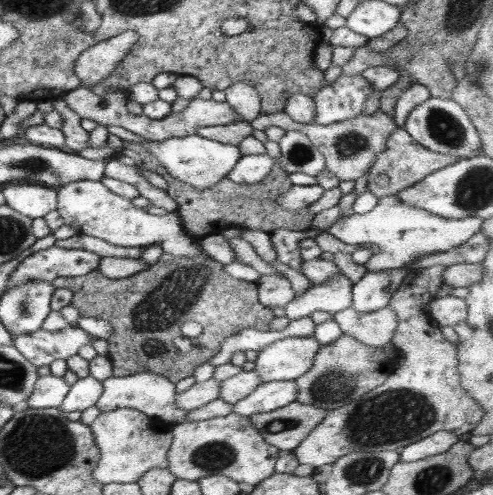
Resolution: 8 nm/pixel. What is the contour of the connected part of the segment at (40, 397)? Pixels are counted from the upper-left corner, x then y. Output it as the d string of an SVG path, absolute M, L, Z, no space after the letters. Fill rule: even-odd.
M52 374L40 377L35 382L32 394L27 398L27 404L32 408L60 408L71 385L64 377Z

